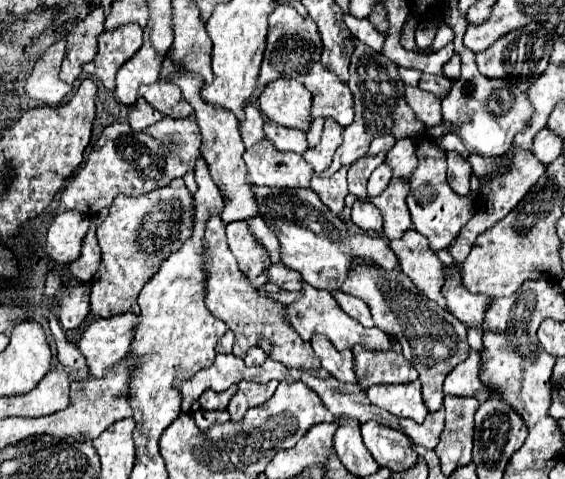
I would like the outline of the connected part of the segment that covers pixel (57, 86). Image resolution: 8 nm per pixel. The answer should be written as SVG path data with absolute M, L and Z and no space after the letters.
M66 42L52 44L44 56L36 62L34 72L26 82L26 94L44 106L58 106L70 92L72 86L60 80L60 62L66 54Z

